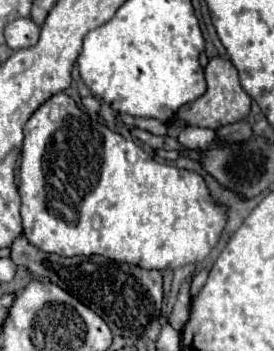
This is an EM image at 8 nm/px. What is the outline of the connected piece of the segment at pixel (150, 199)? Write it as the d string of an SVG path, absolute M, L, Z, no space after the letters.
M66 93L52 95L26 123L24 127L24 147L22 147L22 163L20 163L20 197L22 197L22 227L24 237L44 253L58 253L60 257L74 257L74 255L104 255L112 261L126 261L130 265L138 265L144 269L166 269L166 267L182 267L188 263L200 263L206 259L206 255L216 247L220 233L226 223L224 209L218 207L208 193L208 187L204 179L196 173L190 173L186 169L178 169L172 165L162 165L154 161L137 142L132 139L124 139L122 135L110 131L106 125L90 125L90 117L86 117L72 97Z

